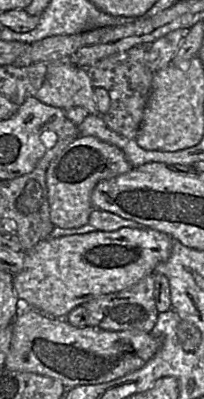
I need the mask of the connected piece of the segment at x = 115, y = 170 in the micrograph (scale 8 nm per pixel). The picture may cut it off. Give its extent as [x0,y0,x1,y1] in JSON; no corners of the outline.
[46,136,133,228]

